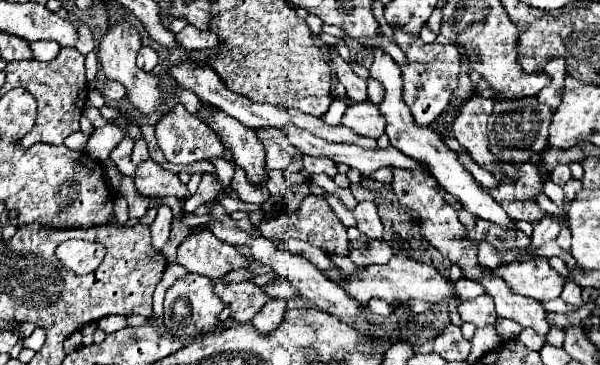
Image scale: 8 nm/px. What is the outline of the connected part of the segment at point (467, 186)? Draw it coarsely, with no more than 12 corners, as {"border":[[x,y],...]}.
{"border":[[372,49],[370,77],[386,91],[378,109],[390,145],[422,163],[474,217],[516,221],[484,193],[458,155],[402,103],[400,67]]}

